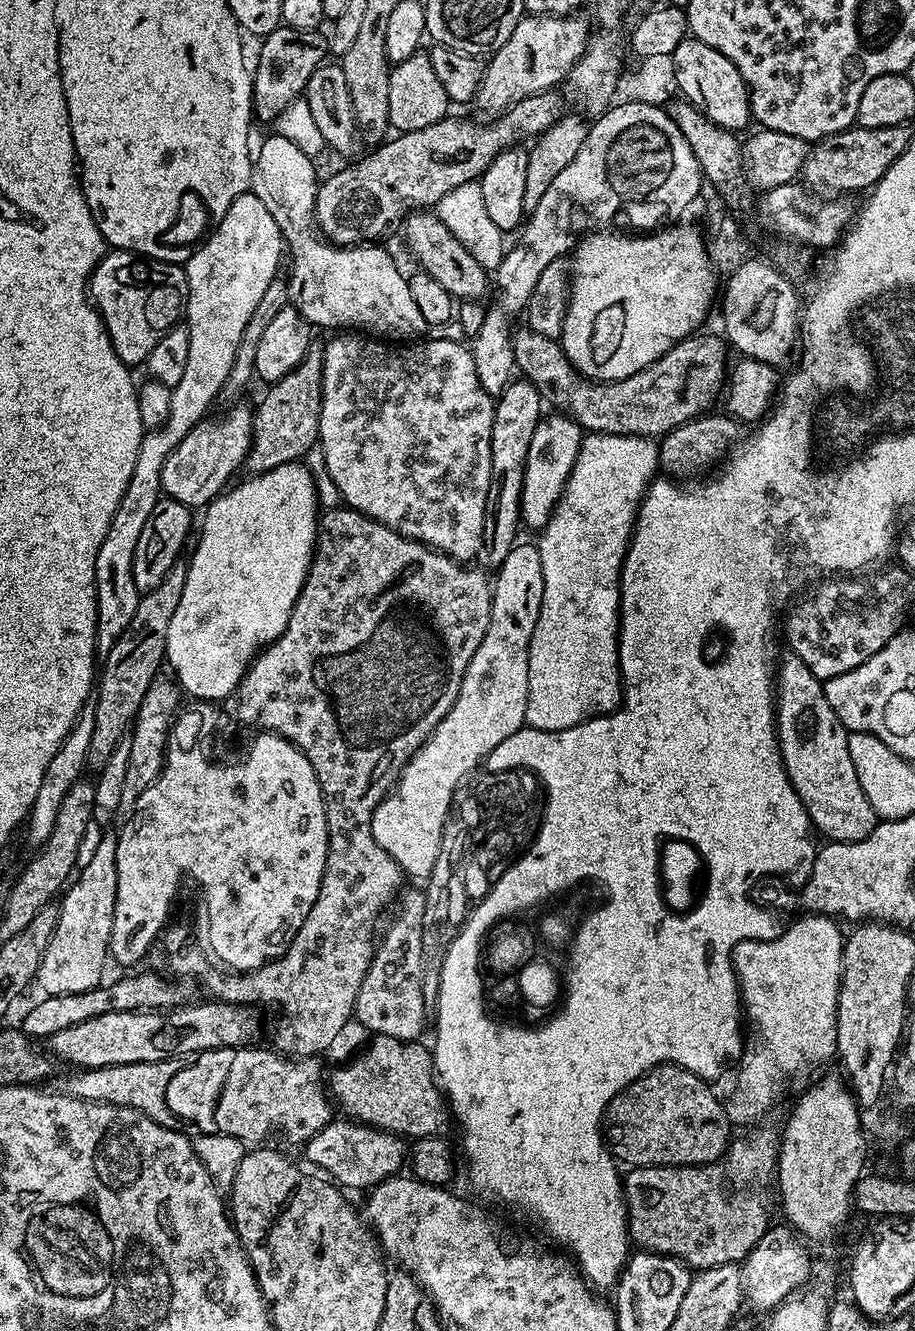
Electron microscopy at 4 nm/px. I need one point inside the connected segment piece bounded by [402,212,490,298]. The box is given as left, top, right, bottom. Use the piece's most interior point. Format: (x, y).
(440, 254)

